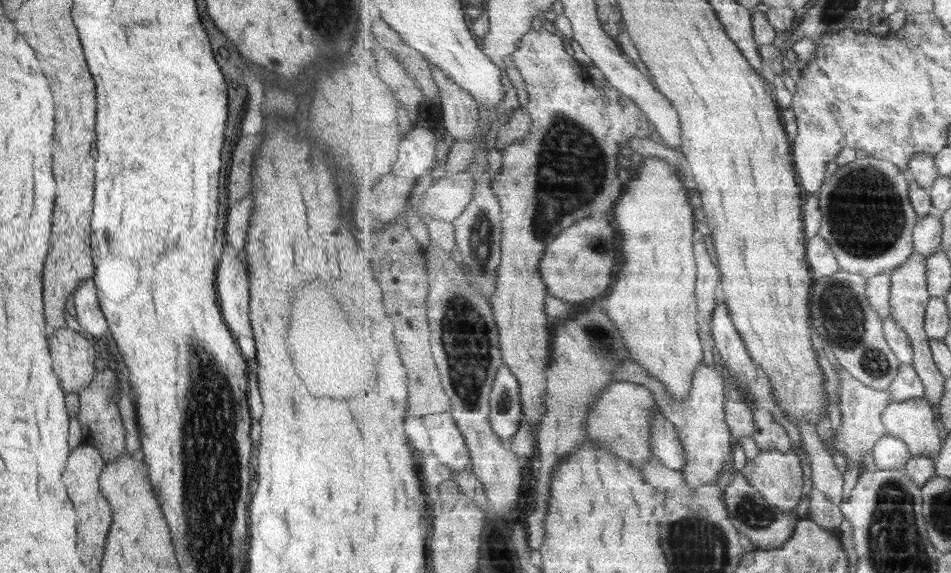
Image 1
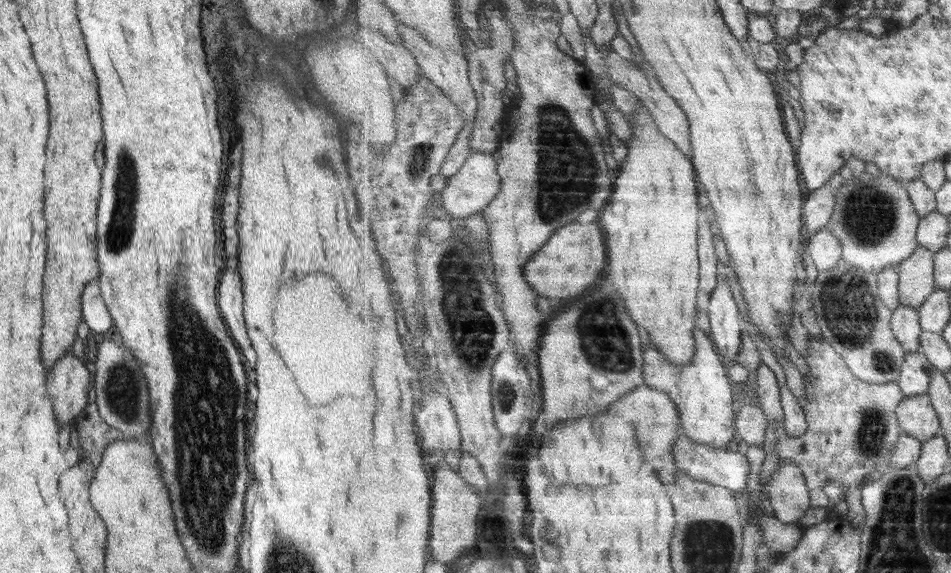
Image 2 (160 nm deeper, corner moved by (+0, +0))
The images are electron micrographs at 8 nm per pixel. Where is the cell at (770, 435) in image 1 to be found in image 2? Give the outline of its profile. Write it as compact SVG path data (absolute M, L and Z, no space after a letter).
M811 337L810 355L806 362L810 368L809 375L804 378L806 400L802 407L808 422L807 433L801 437L791 437L784 423L781 421L770 421L765 434L765 445L763 448L767 453L775 451L780 458L788 458L797 462L806 475L806 483L812 488L825 488L831 481L838 482L846 488L861 488L870 478L890 471L892 466L892 454L895 443L902 438L903 430L899 424L896 410L899 403L906 397L897 381L885 384L871 384L853 375L850 367L842 354L823 337Z

